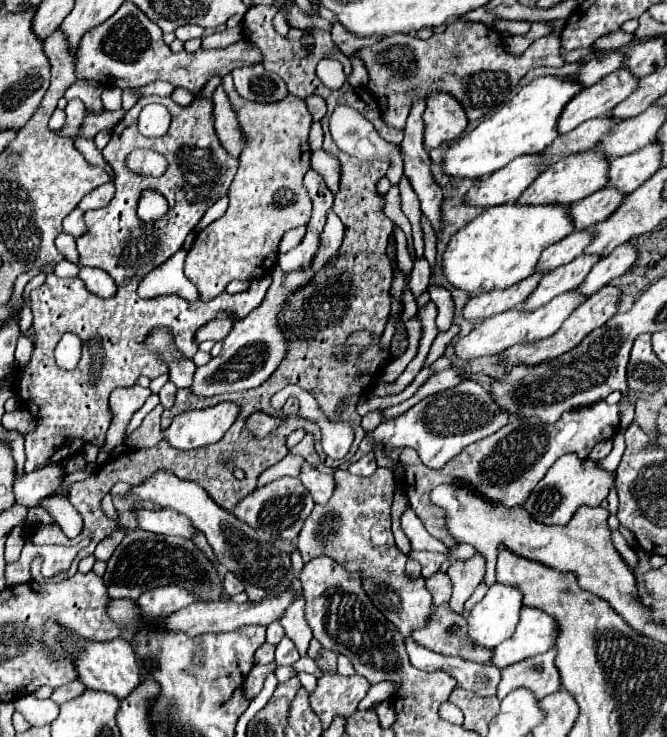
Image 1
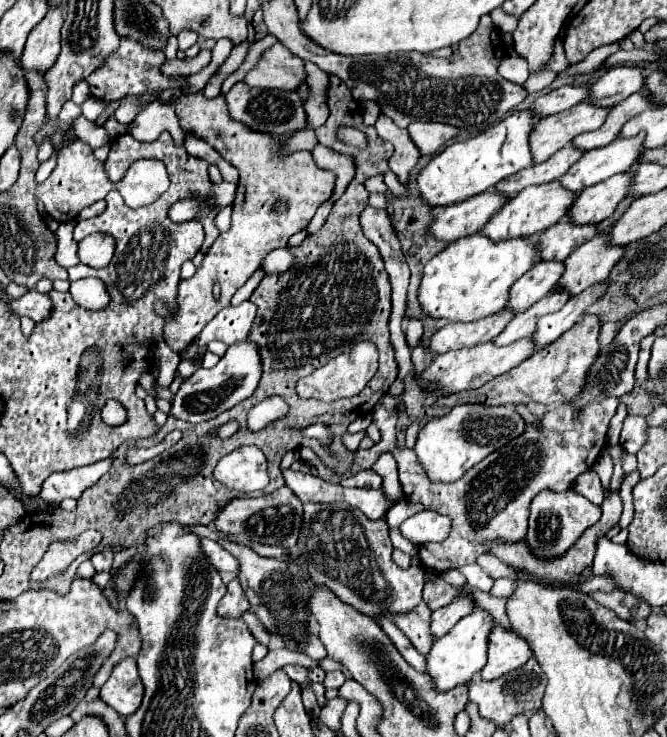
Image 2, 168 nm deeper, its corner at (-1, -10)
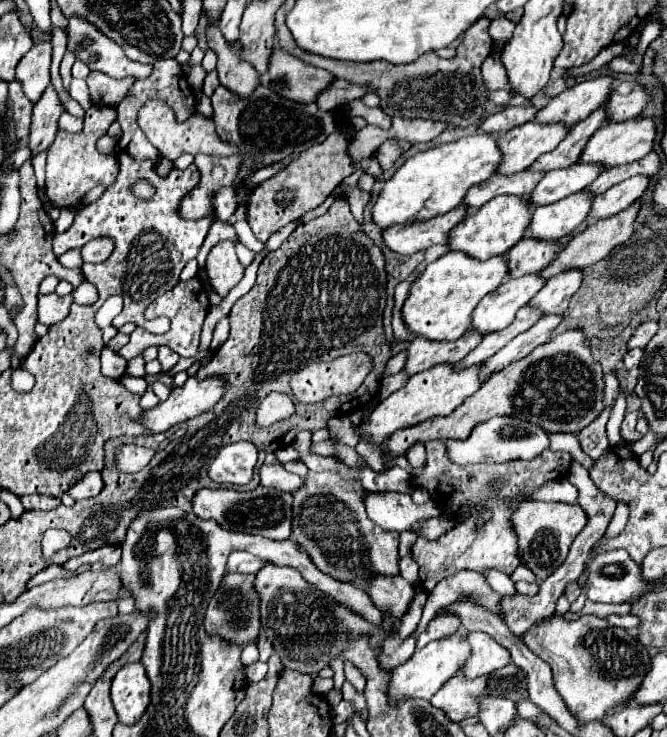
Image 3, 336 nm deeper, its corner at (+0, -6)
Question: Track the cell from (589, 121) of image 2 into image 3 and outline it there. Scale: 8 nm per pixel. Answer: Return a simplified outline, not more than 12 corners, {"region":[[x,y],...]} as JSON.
{"region":[[526,122],[494,136],[496,174],[522,172],[554,150],[568,128]]}

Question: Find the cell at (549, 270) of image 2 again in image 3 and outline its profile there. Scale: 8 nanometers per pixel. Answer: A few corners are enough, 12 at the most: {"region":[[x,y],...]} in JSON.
{"region":[[536,274],[508,278],[472,312],[472,332],[512,324],[544,286]]}

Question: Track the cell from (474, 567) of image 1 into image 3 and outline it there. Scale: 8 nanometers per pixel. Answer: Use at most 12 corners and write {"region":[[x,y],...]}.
{"region":[[450,612],[428,624],[418,636],[416,648],[432,640],[452,636],[460,628],[458,616]]}

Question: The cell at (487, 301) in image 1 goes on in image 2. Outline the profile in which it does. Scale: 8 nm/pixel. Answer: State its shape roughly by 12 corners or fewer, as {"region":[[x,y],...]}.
{"region":[[499,310],[433,334],[431,354],[495,340],[509,324]]}

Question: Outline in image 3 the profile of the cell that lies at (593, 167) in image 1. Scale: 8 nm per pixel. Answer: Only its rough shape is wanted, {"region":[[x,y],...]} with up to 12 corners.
{"region":[[496,196],[450,232],[448,250],[476,260],[522,240],[532,206]]}

